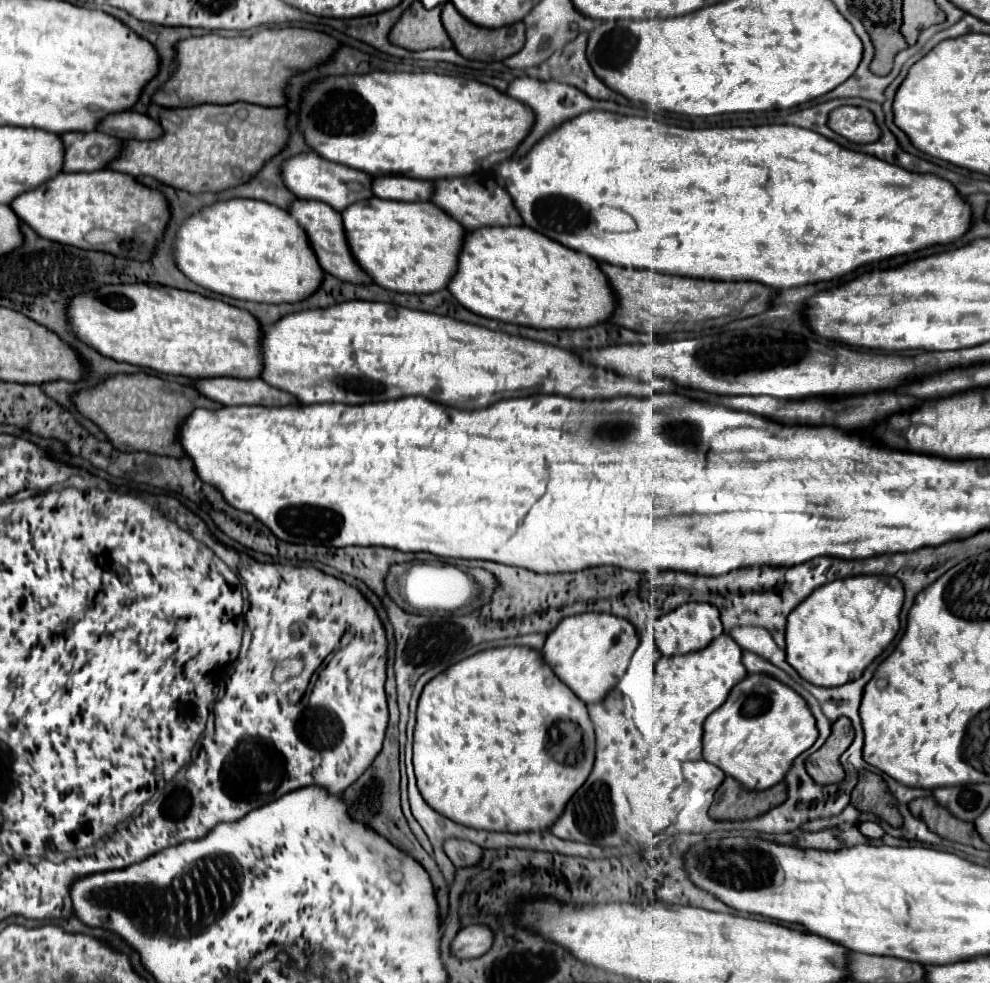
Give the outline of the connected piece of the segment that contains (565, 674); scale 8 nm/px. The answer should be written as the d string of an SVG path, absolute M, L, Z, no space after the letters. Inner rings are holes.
M588 612L564 618L548 634L542 654L556 676L560 676L560 680L564 680L564 684L568 684L586 704L592 704L602 702L606 694L618 684L638 646L640 636L628 620L614 614Z

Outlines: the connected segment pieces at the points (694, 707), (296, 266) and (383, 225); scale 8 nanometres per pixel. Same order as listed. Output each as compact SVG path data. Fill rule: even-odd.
M720 634L700 652L690 652L682 656L660 656L654 682L660 688L662 698L662 718L664 718L664 738L668 742L666 752L674 754L680 762L702 758L702 724L716 708L720 708L730 690L748 676L742 664L740 646L728 636Z
M234 198L216 202L194 216L190 216L178 230L174 244L178 268L196 284L238 300L252 302L300 302L312 296L324 282L324 270L320 268L304 228L290 216L288 210L260 200Z
M370 198L348 206L342 218L356 262L382 288L432 294L448 288L458 270L458 256L468 230L436 204Z

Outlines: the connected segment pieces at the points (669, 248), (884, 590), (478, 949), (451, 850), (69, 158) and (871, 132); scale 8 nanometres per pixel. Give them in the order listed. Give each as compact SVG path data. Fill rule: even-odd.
M592 110L582 116L576 116L574 120L564 122L560 128L556 128L544 140L540 140L522 160L518 162L506 160L494 166L492 172L500 180L500 186L504 186L510 192L526 226L532 226L532 230L576 252L588 254L598 262L624 266L624 268L646 268L658 274L674 274L674 276L688 276L688 278L702 278L702 280L726 280L726 282L752 280L752 282L772 286L776 290L838 280L864 264L874 264L894 256L920 252L936 244L956 242L972 228L972 208L964 196L960 200L958 190L948 180L936 174L908 172L902 166L888 164L876 156L846 150L834 140L828 140L822 134L816 134L814 130L806 130L800 126L770 124L770 126L687 129L668 126L654 118L620 116L614 112Z
M854 576L830 582L812 592L796 610L790 612L786 624L786 662L810 684L834 688L862 676L864 668L878 658L894 640L900 624L898 614L904 600L904 588L894 576Z
M484 924L464 926L452 942L452 952L458 958L478 958L492 948L494 932Z
M454 838L446 840L444 852L448 854L448 858L456 868L470 868L482 860L482 848L466 840L454 840Z
M68 132L62 134L66 146L64 172L92 172L106 168L120 156L122 140L104 132Z
M840 106L830 114L830 128L856 144L876 142L880 138L880 128L874 114L868 108L858 106Z

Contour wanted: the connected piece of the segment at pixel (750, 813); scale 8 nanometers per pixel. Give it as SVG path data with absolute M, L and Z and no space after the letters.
M726 776L714 794L710 818L714 820L750 820L780 806L786 800L784 784L776 784L766 792L748 792L734 778Z

